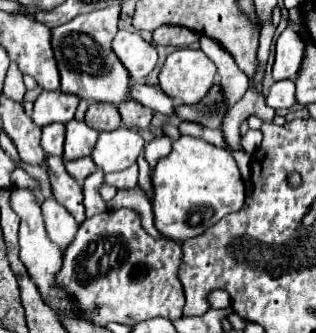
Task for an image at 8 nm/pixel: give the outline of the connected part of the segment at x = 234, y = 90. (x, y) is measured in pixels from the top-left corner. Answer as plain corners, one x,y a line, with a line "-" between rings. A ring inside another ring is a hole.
201,37
199,39
201,51
207,53
207,57
217,65
219,83
223,87
223,95
227,106
230,108
245,95
247,91
247,75
235,65
231,55
213,39

